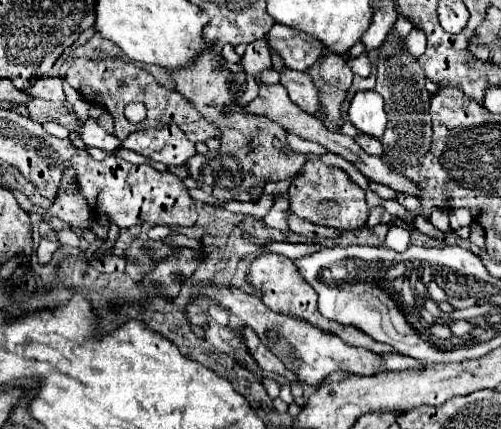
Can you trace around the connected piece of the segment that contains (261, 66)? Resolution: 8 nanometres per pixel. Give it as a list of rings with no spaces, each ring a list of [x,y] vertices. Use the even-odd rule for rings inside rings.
[[[265,37],[259,38],[255,44],[247,46],[245,56],[241,58],[241,66],[245,68],[247,74],[251,76],[259,76],[263,70],[273,68],[271,64],[271,52],[269,52],[269,44]]]

